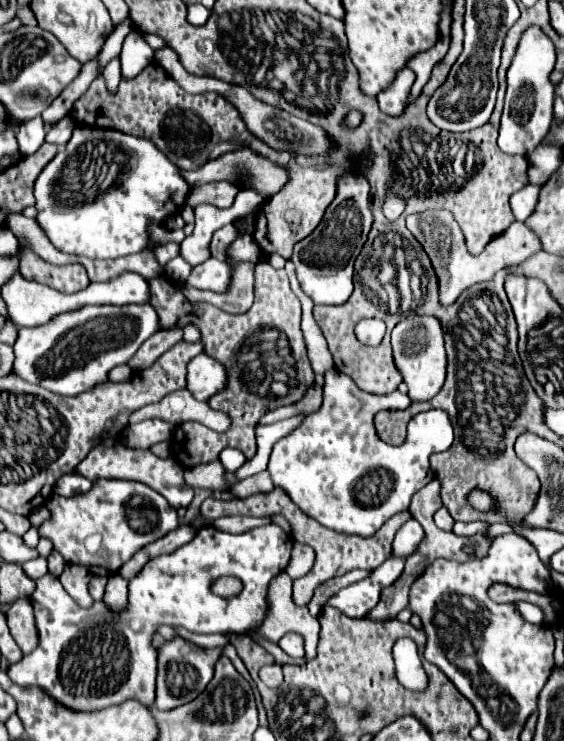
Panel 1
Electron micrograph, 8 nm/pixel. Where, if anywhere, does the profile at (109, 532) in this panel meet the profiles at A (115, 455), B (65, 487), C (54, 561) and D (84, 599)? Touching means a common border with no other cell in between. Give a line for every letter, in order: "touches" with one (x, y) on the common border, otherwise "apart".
A: touches (143, 484)
B: touches (76, 494)
C: touches (61, 555)
D: touches (82, 567)

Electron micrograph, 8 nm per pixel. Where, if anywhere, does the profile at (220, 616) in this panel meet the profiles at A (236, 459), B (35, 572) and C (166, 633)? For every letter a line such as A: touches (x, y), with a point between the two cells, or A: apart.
A: apart
B: touches (41, 576)
C: touches (156, 632)

